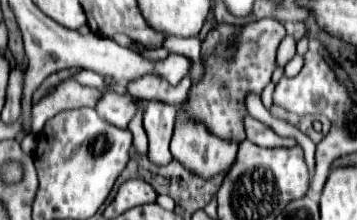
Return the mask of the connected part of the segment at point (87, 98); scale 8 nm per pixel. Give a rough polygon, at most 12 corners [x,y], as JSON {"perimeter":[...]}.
{"perimeter":[[63,81],[33,105],[31,133],[39,133],[55,113],[95,107],[103,91]]}

